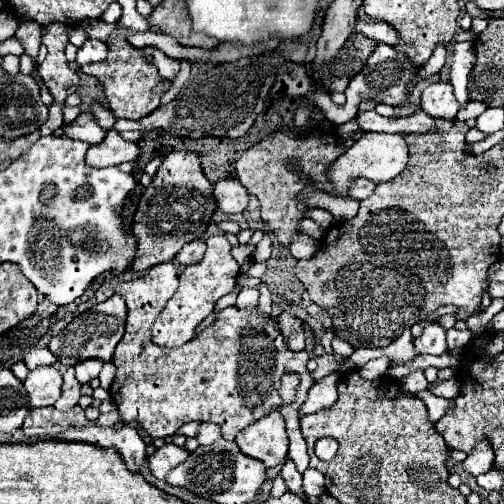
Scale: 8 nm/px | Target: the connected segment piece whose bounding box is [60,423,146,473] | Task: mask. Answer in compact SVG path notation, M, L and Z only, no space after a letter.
M118 423L114 427L90 425L84 429L68 429L60 435L60 439L82 441L82 443L90 443L102 449L114 447L132 473L138 473L142 465L146 463L146 443L142 441L136 429L124 423Z

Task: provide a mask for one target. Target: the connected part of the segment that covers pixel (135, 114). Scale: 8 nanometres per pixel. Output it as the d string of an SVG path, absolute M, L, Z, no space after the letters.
M122 33L110 35L106 39L106 45L108 45L108 57L100 63L82 65L80 71L86 73L86 75L96 77L100 81L100 85L106 89L108 101L114 105L114 115L116 117L138 121L138 119L150 115L154 109L160 107L162 95L154 93L154 87L158 87L164 81L164 77L158 73L156 65L152 65L146 59L146 55L140 53L140 49L136 49L126 39L126 35L122 35Z

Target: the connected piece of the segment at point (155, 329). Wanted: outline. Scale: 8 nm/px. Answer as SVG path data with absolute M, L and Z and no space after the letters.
M224 233L212 235L206 241L204 259L198 265L186 267L184 273L180 275L178 291L174 293L174 297L168 301L168 305L152 325L152 341L164 347L180 347L190 339L194 339L196 327L214 311L216 301L234 289L238 275L240 275L240 265L232 257L232 245L224 237Z

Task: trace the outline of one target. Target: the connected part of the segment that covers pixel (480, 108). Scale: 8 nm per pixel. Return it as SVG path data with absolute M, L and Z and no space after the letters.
M468 101L460 111L458 111L458 117L460 121L468 121L468 119L474 119L478 115L482 115L486 109L486 103L480 103L480 101Z

